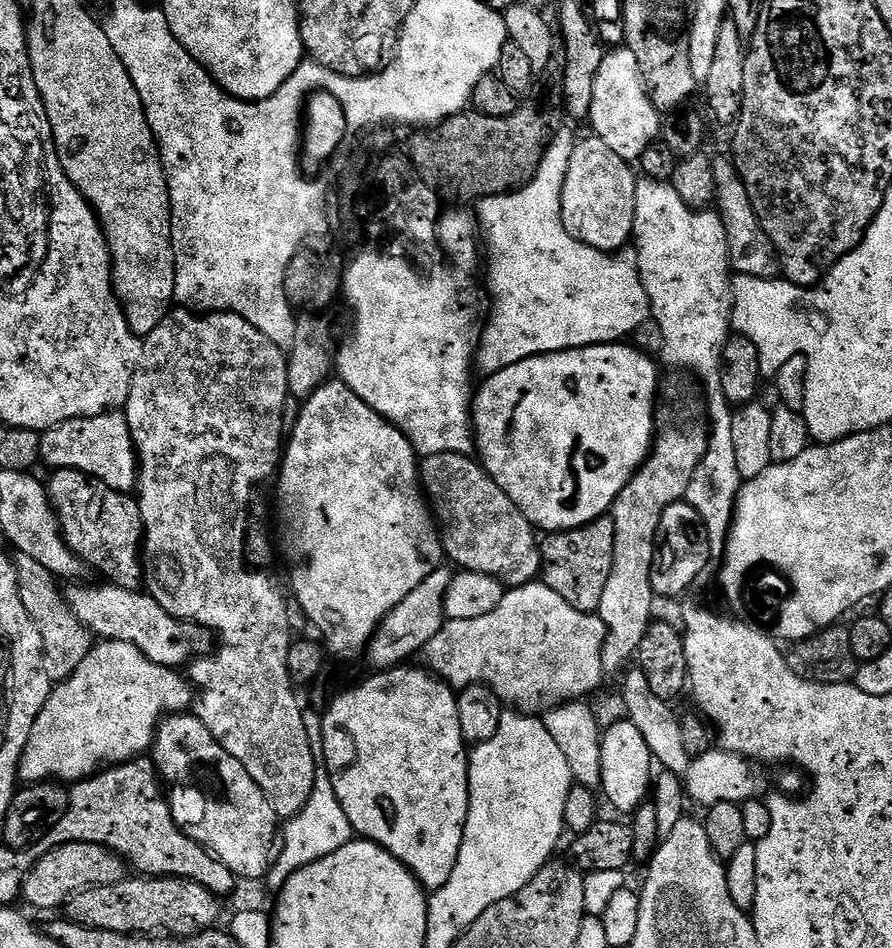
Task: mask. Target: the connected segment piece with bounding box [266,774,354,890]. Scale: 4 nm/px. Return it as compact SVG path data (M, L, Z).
M324 774L317 775L306 806L302 806L300 813L291 816L283 825L282 839L279 841L274 863L268 869L267 887L272 890L283 888L295 872L326 858L326 854L334 854L334 850L342 850L342 846L349 844L353 838L354 833L346 818L346 810L342 810L334 794L331 779Z

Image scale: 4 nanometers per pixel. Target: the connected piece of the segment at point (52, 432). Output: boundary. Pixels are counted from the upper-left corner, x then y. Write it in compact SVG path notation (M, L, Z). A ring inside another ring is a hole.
M113 410L103 412L97 416L83 416L62 422L53 428L47 428L40 437L39 463L49 464L49 469L69 468L78 470L82 474L92 476L95 480L105 484L110 490L128 494L136 487L138 475L138 461L136 459L136 448L132 444L132 432L128 429L128 419L124 417L123 411Z

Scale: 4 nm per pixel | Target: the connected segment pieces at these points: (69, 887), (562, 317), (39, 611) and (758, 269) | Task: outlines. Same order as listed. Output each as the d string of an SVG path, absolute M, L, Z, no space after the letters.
M63 844L50 850L25 874L22 900L32 908L56 908L84 888L106 886L124 878L125 861L115 852L97 844Z
M557 131L531 181L507 195L490 196L479 201L478 228L483 243L488 243L486 292L489 297L492 295L492 317L484 333L483 328L479 333L474 348L474 364L479 371L480 368L484 371L485 377L493 376L498 370L506 370L506 366L514 366L531 356L623 341L635 334L640 324L650 319L648 299L636 270L635 259L631 255L599 252L597 248L586 246L569 235L561 222L561 186L570 154L576 146L577 141L572 140L570 133Z
M20 556L18 560L18 575L20 577L20 597L26 614L31 618L32 625L36 627L41 636L42 667L49 680L59 682L70 678L74 670L82 664L82 658L90 654L94 637L87 628L82 627L78 618L68 609L68 601L56 589L57 579L34 558Z
M714 156L711 161L717 191L716 208L723 222L723 228L726 230L729 267L737 275L773 279L779 271L779 261L775 256L772 243L762 230L757 215L754 214L749 192L741 176L737 174L735 161L725 156Z

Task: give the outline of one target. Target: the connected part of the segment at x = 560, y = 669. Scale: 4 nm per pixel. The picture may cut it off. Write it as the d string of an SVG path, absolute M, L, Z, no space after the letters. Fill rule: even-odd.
M533 582L507 589L502 602L498 602L490 614L482 614L482 618L445 619L442 630L438 630L424 648L422 659L427 671L449 684L453 690L469 688L471 684L485 684L501 702L513 709L543 709L557 702L588 698L606 679L600 652L607 633L608 627L600 621L599 615L574 610L574 606L570 606L570 602L566 602L566 598L556 591L550 590L550 586Z

